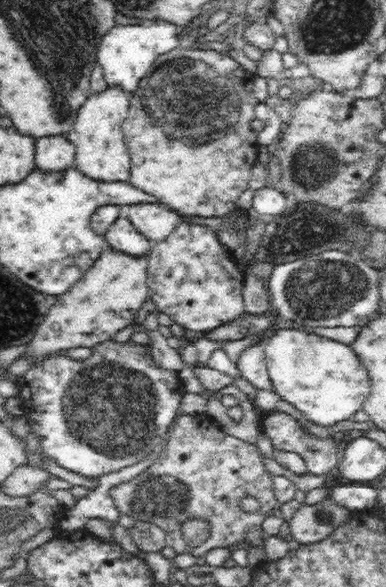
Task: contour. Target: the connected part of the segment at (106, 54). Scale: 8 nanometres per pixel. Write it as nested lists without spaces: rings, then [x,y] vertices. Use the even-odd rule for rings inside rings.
[[[153,18],[143,24],[111,26],[103,36],[97,60],[102,66],[103,76],[109,85],[119,85],[129,92],[137,90],[138,82],[150,72],[155,60],[171,50],[178,49],[183,42],[179,40],[177,24],[163,18]]]

